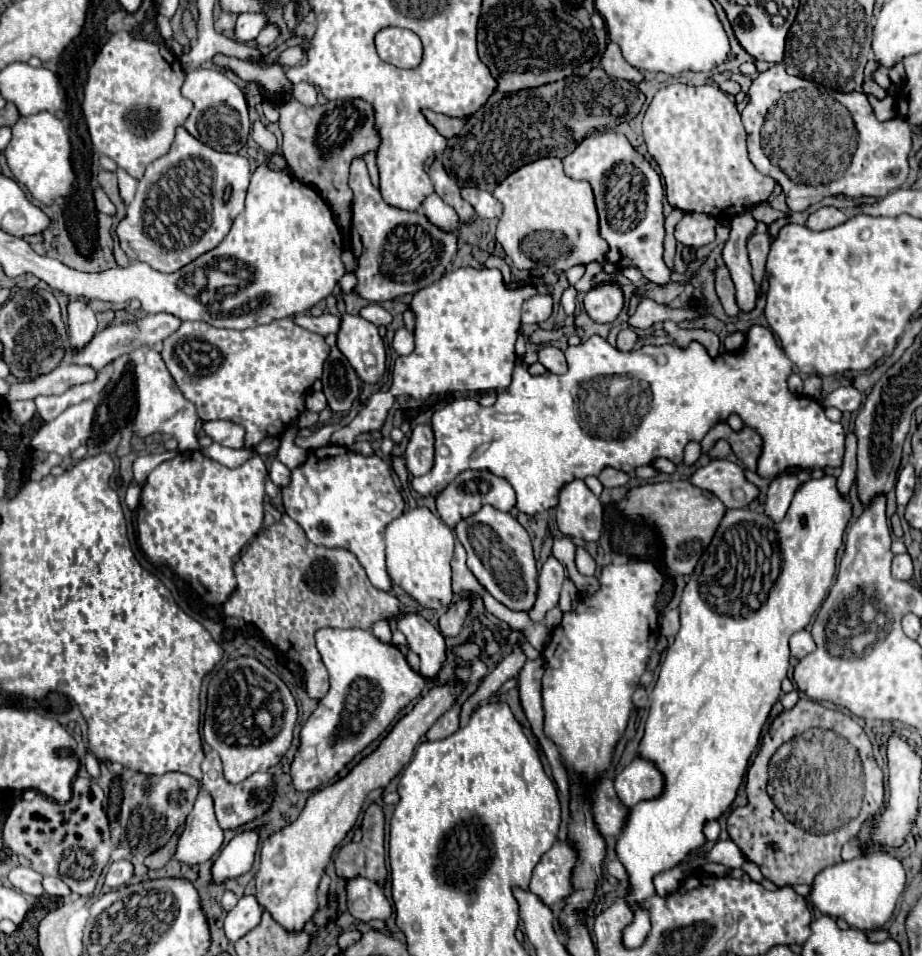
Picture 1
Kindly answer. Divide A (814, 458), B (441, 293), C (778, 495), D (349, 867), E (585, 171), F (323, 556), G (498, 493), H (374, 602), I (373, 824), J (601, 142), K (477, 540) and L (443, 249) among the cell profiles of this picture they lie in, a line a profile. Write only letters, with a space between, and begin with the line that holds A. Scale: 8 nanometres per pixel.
A
B
C
D I
E J
F H
G
K
L

